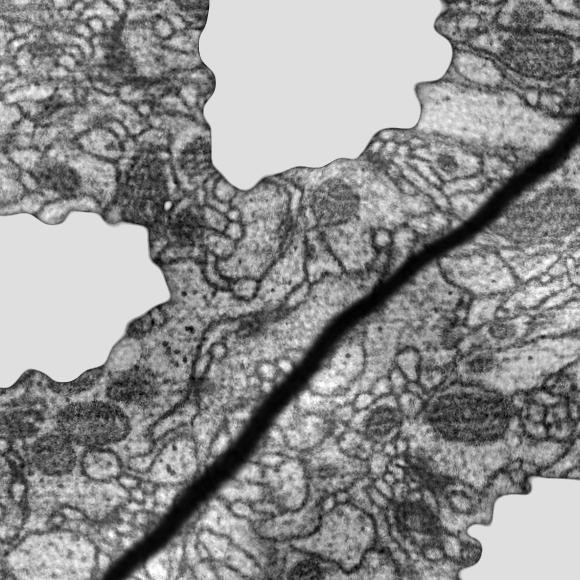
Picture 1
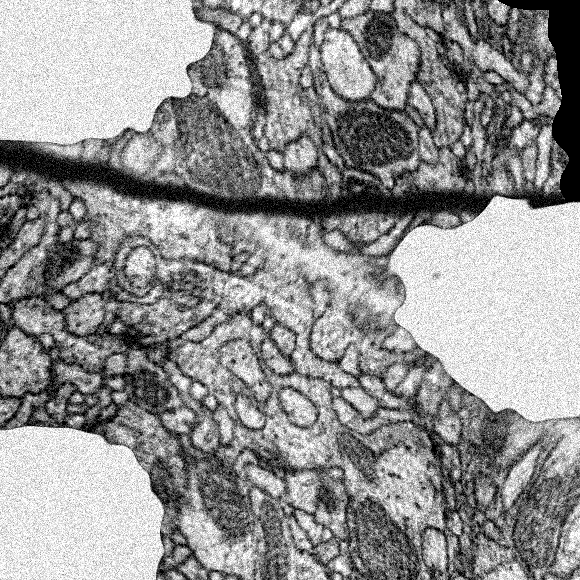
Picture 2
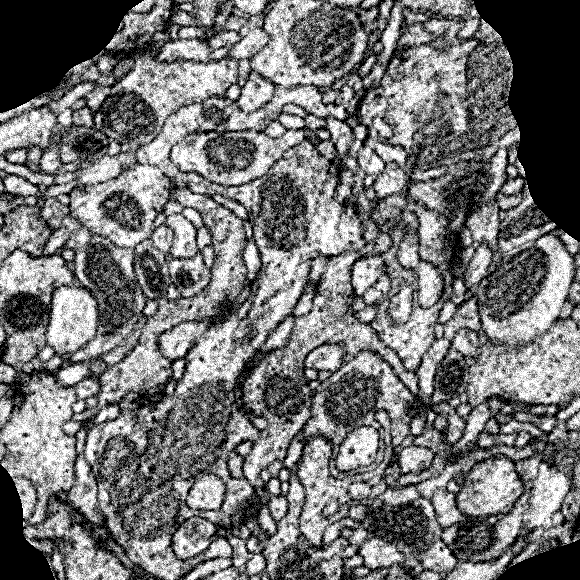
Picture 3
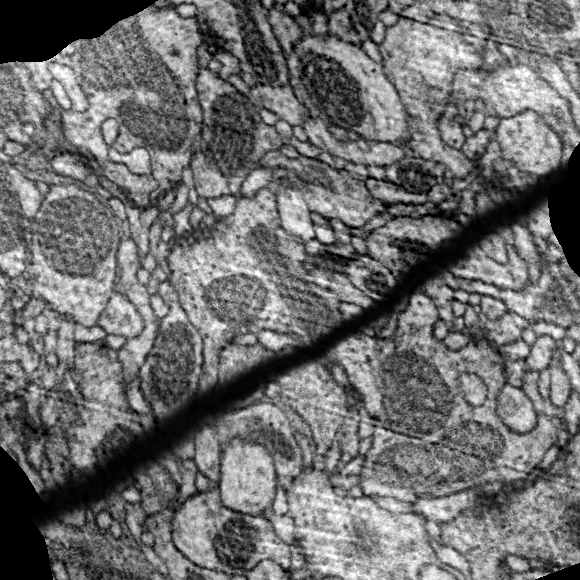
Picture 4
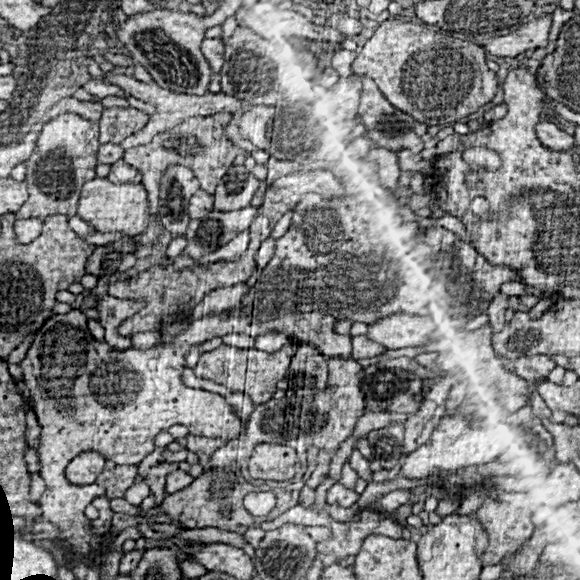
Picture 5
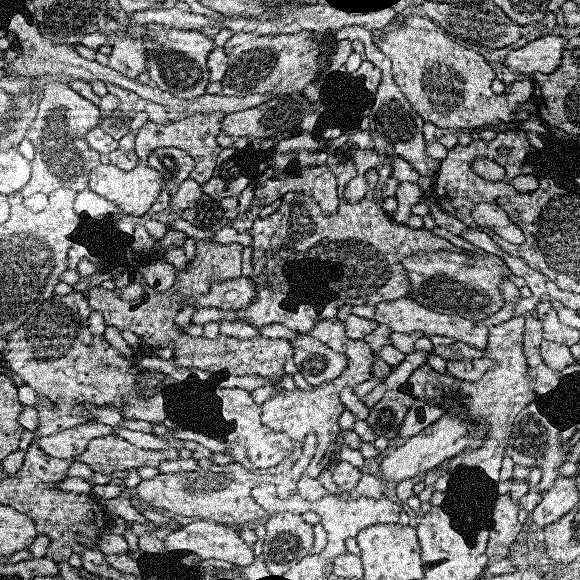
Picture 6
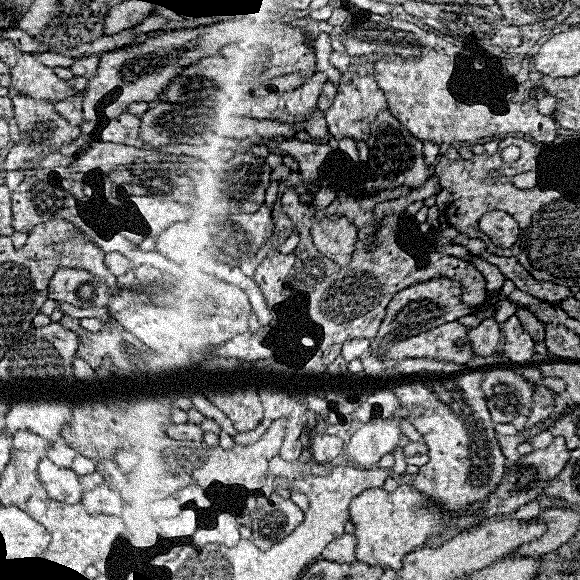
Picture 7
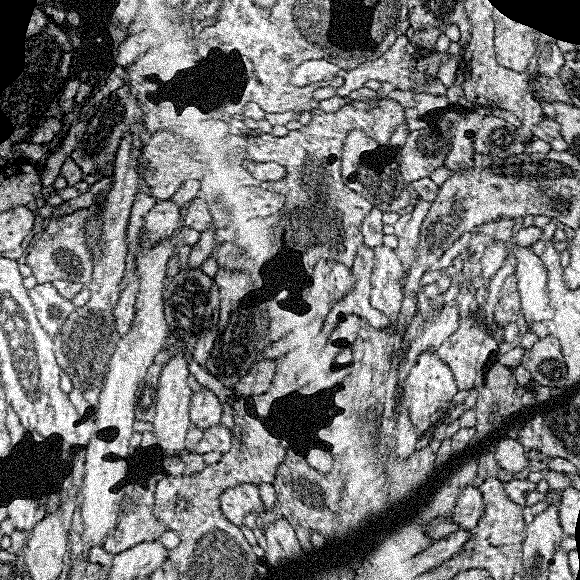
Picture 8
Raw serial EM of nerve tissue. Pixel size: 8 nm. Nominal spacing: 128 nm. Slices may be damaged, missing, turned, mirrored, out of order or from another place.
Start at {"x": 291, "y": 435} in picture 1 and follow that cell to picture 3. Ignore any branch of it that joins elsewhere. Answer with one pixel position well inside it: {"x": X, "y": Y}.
{"x": 348, "y": 399}

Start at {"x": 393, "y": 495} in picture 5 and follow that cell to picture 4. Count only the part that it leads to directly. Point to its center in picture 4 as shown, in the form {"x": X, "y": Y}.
{"x": 453, "y": 135}

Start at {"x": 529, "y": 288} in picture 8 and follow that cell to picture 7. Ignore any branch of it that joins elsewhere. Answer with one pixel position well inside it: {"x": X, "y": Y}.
{"x": 372, "y": 440}

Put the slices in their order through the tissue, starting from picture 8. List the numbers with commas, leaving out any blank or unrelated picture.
8, 7, 6, 5, 4, 3, 2, 1

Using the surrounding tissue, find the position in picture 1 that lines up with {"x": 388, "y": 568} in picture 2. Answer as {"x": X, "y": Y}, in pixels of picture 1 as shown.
{"x": 577, "y": 214}

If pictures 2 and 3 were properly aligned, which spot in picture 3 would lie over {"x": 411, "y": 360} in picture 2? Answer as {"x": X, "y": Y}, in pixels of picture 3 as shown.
{"x": 313, "y": 146}

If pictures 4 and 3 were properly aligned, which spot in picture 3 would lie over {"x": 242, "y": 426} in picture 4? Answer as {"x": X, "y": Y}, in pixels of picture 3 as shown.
{"x": 118, "y": 288}

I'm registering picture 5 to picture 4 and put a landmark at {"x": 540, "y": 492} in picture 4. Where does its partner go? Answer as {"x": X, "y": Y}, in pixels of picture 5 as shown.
{"x": 11, "y": 466}

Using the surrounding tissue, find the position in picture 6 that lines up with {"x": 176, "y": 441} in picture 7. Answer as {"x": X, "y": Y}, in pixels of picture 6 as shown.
{"x": 183, "y": 474}

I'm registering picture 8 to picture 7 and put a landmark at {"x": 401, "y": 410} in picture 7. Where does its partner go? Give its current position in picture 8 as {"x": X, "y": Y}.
{"x": 502, "y": 216}

